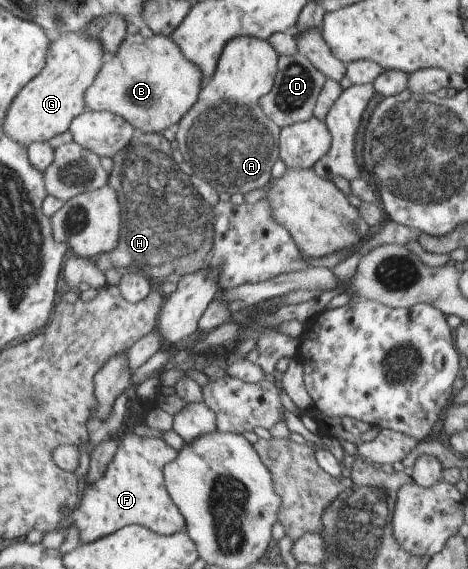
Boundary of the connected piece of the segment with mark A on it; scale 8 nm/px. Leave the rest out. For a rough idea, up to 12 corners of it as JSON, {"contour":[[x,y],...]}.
{"contour":[[227,43],[175,146],[225,195],[269,187],[279,53]]}

